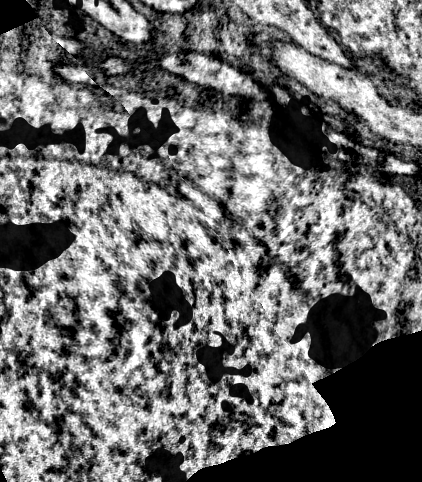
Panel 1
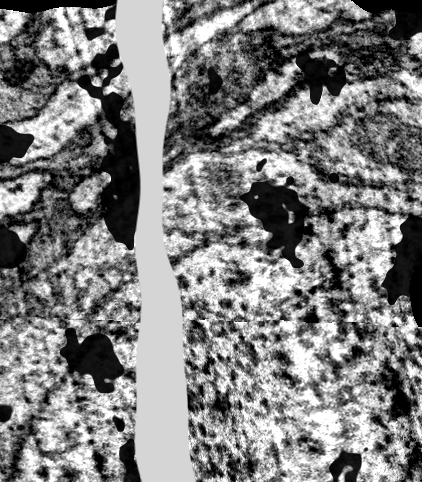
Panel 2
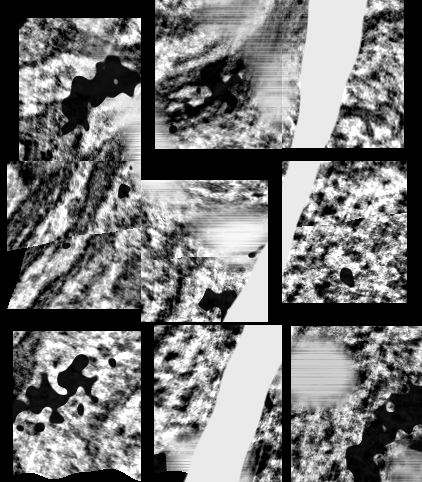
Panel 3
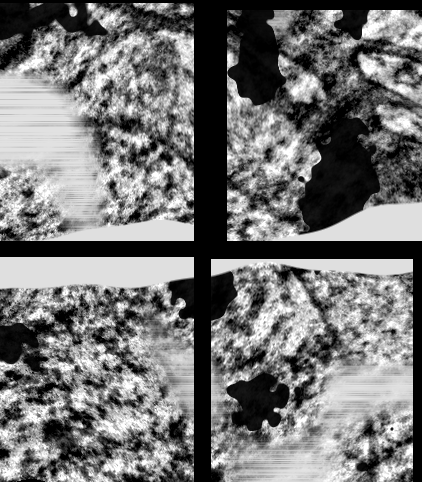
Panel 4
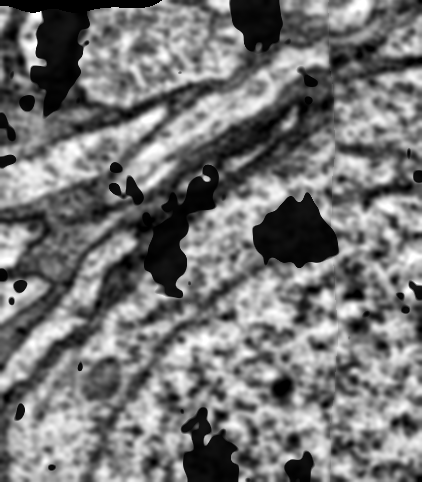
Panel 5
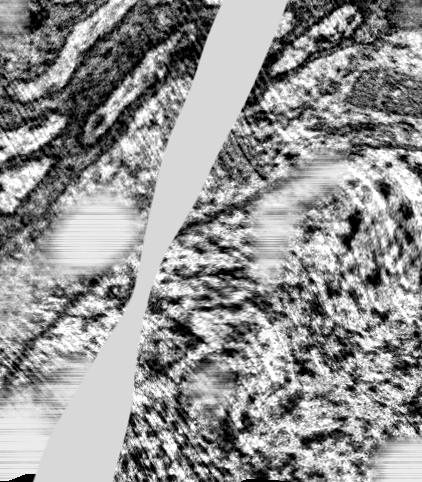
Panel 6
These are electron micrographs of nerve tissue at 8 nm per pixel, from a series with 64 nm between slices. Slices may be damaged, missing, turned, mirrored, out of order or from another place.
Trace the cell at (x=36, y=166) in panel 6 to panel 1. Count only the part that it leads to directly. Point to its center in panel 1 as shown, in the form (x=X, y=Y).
(x=115, y=12)

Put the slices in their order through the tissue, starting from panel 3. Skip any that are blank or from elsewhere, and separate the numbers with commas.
3, 5, 1, 4, 2, 6

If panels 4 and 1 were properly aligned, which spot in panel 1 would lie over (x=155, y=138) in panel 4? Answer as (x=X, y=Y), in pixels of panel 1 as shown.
(x=230, y=209)

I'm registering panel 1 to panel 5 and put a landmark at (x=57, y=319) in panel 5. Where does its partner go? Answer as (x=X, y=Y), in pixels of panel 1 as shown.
(x=94, y=56)

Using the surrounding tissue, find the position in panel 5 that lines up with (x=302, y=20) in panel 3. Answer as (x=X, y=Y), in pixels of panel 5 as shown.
(x=354, y=80)

